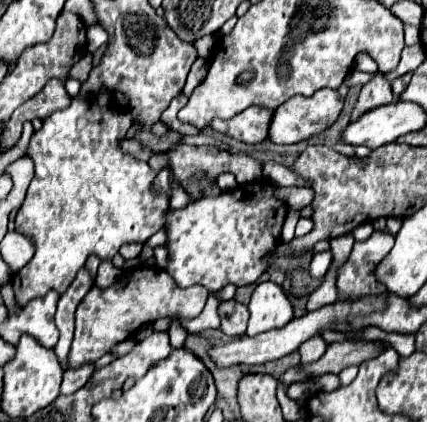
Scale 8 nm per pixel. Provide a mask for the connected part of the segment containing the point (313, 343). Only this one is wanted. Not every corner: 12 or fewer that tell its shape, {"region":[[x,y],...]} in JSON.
{"region":[[320,335],[304,341],[298,349],[302,363],[324,355],[326,341]]}

